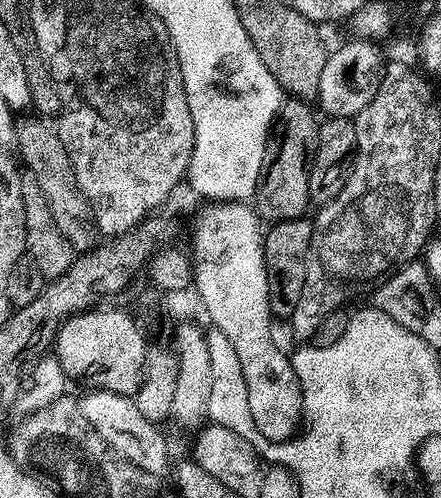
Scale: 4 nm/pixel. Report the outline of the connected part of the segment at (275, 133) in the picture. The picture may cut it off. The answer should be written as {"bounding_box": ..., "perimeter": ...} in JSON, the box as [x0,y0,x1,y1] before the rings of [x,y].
{"bounding_box":[252,98,319,224],"perimeter":[[[286,98],[269,128],[269,136],[263,149],[263,161],[257,167],[257,189],[253,193],[252,202],[258,216],[270,224],[300,219],[306,214],[305,210],[311,207],[310,144],[317,138],[319,123],[318,120],[313,120],[313,111],[309,107],[312,106],[308,102]]]}

